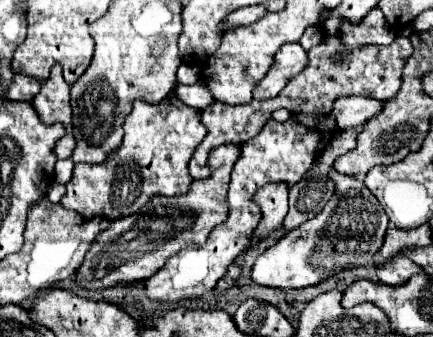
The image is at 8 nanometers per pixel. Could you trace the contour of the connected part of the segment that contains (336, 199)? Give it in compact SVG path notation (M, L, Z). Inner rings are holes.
M332 172L336 190L324 210L298 230L282 236L252 266L252 280L272 288L304 288L326 280L344 268L370 266L372 256L380 250L388 230L388 216L366 184L356 176Z

